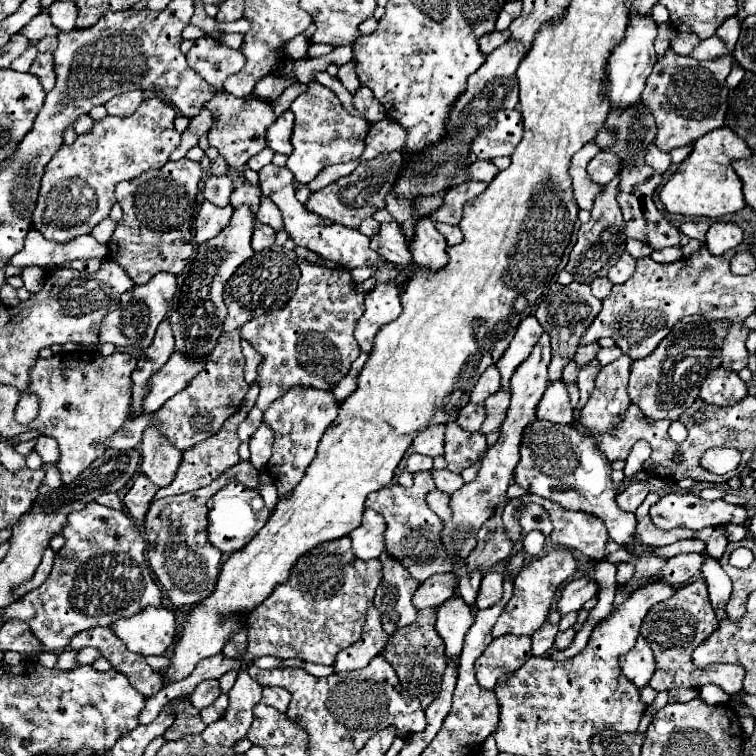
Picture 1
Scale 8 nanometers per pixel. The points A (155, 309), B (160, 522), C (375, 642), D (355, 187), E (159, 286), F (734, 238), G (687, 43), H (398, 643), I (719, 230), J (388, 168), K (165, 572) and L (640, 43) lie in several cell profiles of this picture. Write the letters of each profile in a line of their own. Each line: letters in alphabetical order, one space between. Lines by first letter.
A E
B K
C
D J
F I
G
H
L

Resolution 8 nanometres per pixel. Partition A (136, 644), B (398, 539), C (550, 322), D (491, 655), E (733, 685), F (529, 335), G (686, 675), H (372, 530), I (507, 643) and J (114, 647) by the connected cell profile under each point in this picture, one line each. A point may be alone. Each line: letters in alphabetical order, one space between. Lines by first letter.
A
B
C
D I
E G
F
H
J

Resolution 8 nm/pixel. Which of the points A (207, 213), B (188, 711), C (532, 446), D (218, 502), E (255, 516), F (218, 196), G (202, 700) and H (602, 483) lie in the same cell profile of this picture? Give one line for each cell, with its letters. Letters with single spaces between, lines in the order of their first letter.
A
B
C H
D E
F
G

